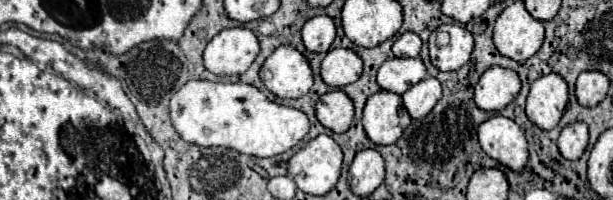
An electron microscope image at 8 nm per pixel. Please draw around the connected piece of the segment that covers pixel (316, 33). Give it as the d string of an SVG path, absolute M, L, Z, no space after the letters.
M314 16L302 28L302 42L308 52L328 52L336 38L336 26L328 16Z

